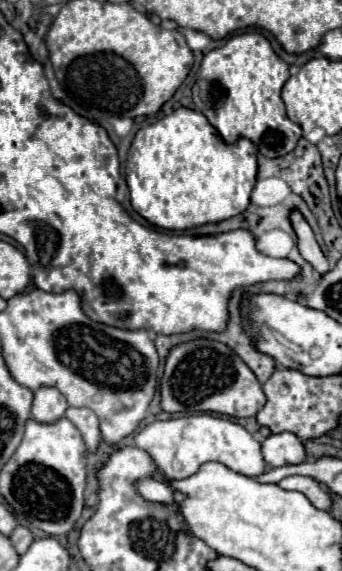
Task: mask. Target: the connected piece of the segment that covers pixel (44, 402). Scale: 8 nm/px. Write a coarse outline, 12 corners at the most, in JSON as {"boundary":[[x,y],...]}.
{"boundary":[[52,386],[34,390],[32,420],[56,422],[68,408]]}

